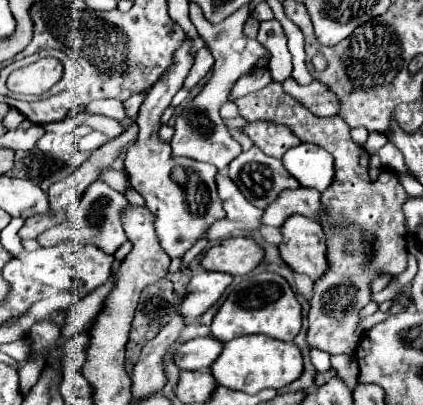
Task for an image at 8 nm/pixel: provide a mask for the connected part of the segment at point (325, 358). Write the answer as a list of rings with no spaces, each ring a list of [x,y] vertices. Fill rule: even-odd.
[[[313,349],[310,352],[311,362],[318,371],[325,372],[331,368],[330,354],[321,350],[321,360],[318,358],[318,351]]]

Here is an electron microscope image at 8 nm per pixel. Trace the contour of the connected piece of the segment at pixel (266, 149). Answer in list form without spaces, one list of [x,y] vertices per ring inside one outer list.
[[[256,120],[256,122],[248,122],[246,126],[242,126],[242,132],[250,136],[250,140],[268,156],[274,158],[282,158],[282,154],[296,146],[300,140],[298,136],[288,128],[288,126],[278,126],[274,122],[266,122],[266,120]]]

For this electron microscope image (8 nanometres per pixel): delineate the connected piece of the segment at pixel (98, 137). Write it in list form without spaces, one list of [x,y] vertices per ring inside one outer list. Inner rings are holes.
[[[92,132],[92,134],[84,136],[84,138],[80,138],[80,140],[78,140],[78,146],[80,146],[80,150],[94,152],[94,150],[98,150],[100,146],[104,146],[106,142],[108,142],[108,136],[106,136],[106,134],[102,134],[102,132]]]

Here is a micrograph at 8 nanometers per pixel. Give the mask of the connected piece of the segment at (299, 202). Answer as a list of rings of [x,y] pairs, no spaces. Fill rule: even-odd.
[[[296,188],[296,190],[282,190],[278,198],[266,206],[262,214],[262,224],[268,226],[282,226],[282,222],[290,214],[302,214],[318,220],[320,216],[320,202],[318,202],[318,192],[310,188]]]

